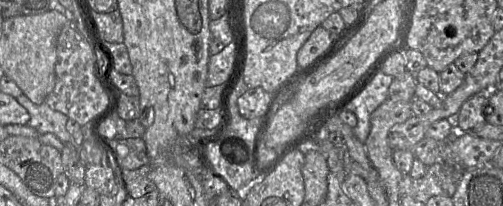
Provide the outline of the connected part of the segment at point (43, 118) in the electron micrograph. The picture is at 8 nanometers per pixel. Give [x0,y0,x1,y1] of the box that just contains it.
[16,94,72,144]

